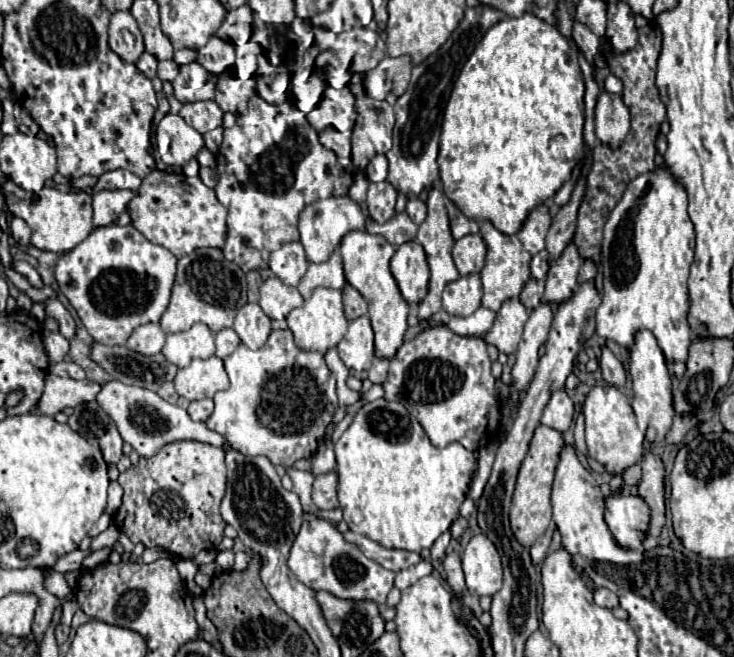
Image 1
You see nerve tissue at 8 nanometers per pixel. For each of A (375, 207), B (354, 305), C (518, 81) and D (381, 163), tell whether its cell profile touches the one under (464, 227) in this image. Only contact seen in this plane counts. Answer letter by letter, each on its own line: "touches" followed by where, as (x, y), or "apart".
A: apart
B: apart
C: touches (461, 211)
D: apart

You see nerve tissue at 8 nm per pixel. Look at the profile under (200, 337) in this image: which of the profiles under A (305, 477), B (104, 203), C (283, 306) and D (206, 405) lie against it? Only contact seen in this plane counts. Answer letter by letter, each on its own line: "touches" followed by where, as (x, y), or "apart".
A: apart
B: apart
C: apart
D: apart

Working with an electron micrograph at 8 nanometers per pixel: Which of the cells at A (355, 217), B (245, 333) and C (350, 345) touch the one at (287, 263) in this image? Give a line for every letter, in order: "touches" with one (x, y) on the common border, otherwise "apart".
A: touches (304, 251)
B: apart
C: apart

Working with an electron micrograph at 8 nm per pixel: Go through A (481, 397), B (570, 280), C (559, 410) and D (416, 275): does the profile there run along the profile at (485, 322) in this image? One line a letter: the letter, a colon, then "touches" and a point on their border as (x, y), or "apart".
A: touches (461, 335)
B: apart
C: apart
D: apart

